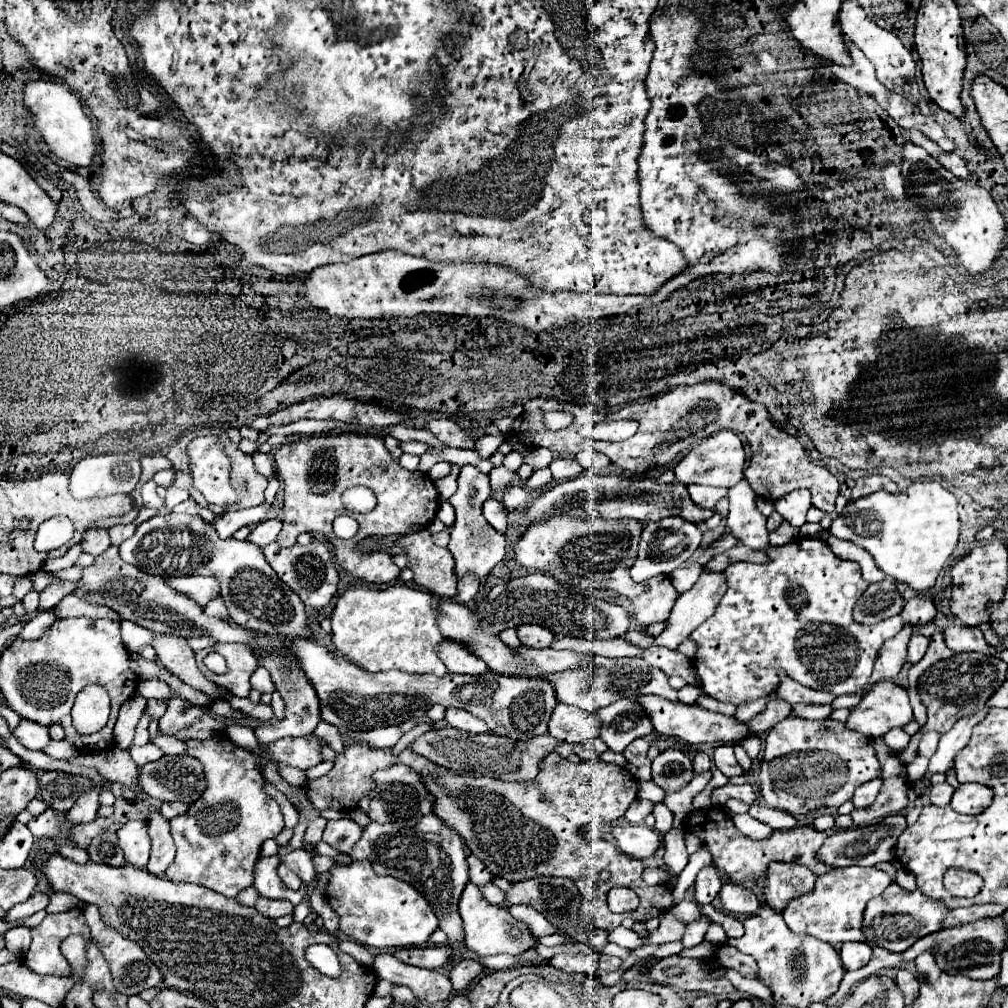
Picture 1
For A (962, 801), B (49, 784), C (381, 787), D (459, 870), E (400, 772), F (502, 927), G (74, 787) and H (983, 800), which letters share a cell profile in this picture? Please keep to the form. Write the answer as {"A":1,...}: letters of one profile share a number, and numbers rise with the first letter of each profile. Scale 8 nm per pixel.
{"A":1,"B":2,"C":3,"D":4,"E":3,"F":5,"G":2,"H":1}

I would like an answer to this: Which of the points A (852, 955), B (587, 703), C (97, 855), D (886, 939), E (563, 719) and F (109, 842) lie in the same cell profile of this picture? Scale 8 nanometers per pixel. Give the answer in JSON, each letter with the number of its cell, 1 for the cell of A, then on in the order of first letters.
{"A":1,"B":2,"C":3,"D":4,"E":5,"F":3}

